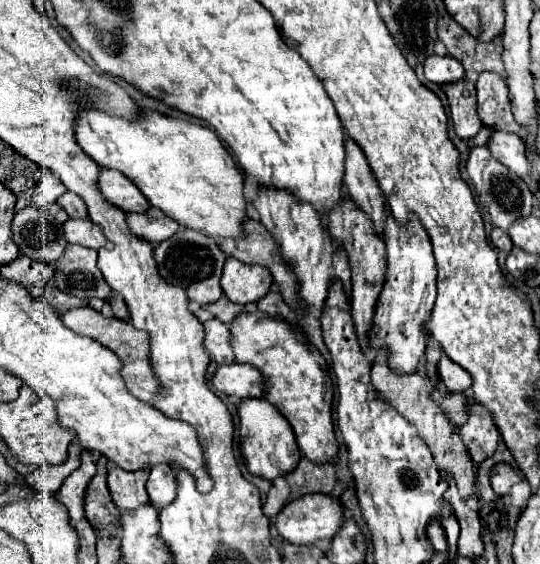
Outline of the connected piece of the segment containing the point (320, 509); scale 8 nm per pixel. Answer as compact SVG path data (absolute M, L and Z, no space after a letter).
M305 494L301 498L295 498L287 502L277 516L271 518L271 524L275 526L277 534L291 544L315 544L317 540L331 540L337 534L337 528L341 526L343 512L341 504L333 500L327 494Z

